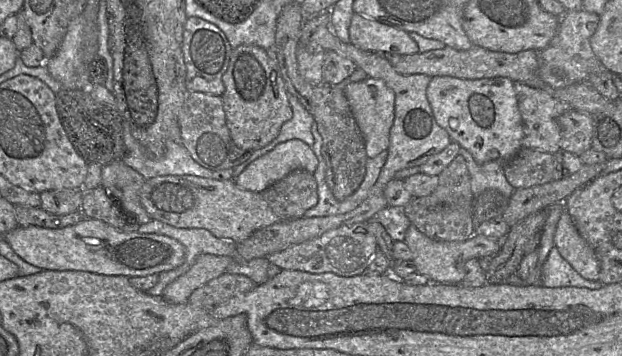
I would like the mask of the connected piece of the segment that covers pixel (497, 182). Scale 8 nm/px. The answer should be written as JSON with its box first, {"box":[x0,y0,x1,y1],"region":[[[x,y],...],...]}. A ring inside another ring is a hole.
{"box":[459,148,515,203],"region":[[[463,148],[460,149],[459,154],[466,161],[474,198],[486,191],[493,191],[507,203],[515,189],[504,176],[504,164],[494,161],[479,164],[470,152]]]}

